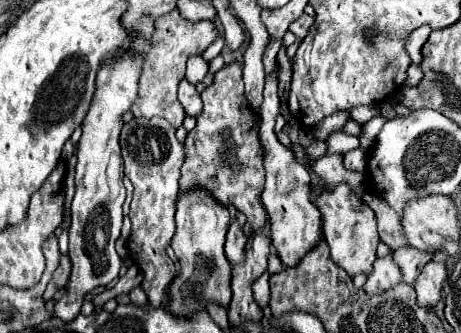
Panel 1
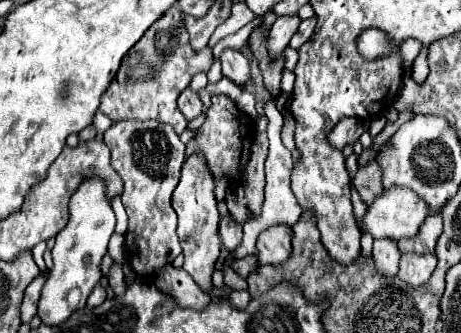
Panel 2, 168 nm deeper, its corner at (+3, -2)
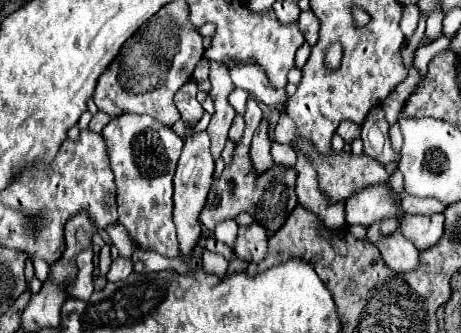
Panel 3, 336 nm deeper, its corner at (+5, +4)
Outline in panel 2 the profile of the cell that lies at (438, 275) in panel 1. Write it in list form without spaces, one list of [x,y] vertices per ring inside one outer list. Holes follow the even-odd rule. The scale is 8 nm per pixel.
[[[401,254],[397,276],[411,286],[423,286],[437,266],[435,254]]]

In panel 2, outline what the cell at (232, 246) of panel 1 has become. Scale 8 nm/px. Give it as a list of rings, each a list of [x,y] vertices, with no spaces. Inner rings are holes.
[[[221,216],[219,238],[221,238],[223,246],[229,252],[233,252],[233,246],[237,246],[237,242],[241,242],[241,224],[237,224],[231,216]]]

